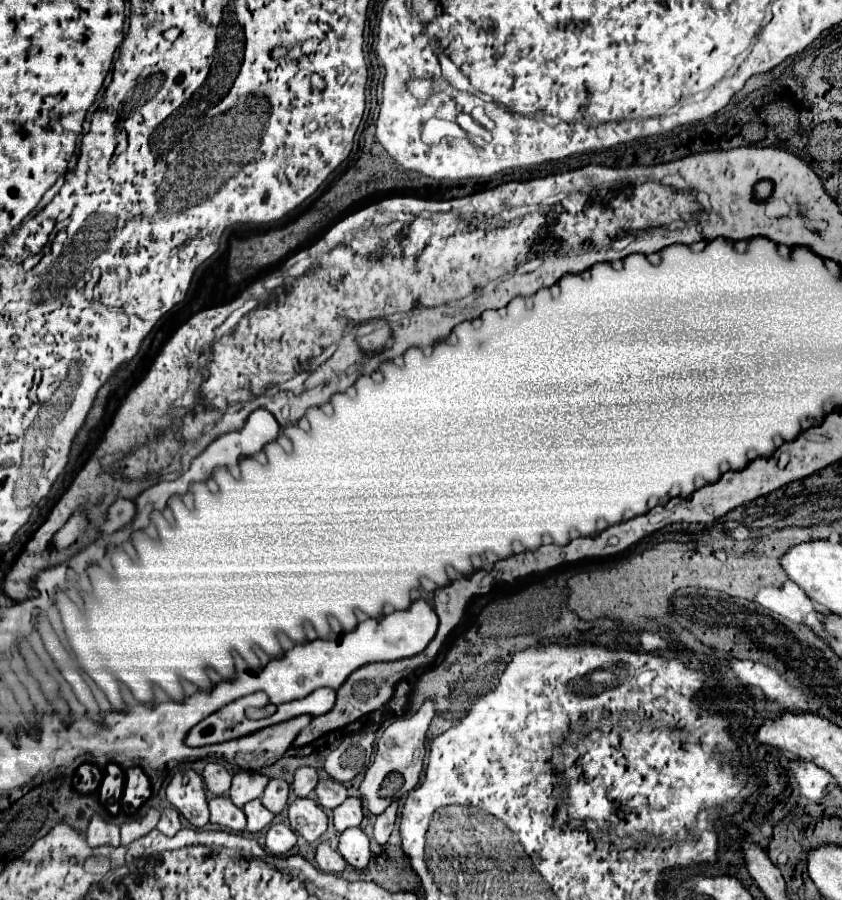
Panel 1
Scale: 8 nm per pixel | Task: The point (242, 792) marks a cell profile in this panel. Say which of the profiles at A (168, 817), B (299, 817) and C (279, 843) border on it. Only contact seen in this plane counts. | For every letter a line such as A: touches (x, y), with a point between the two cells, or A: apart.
A: apart
B: apart
C: apart

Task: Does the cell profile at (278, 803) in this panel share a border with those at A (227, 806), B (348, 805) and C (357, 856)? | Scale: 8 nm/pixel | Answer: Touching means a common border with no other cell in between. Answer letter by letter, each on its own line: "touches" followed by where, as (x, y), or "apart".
A: apart
B: apart
C: apart

